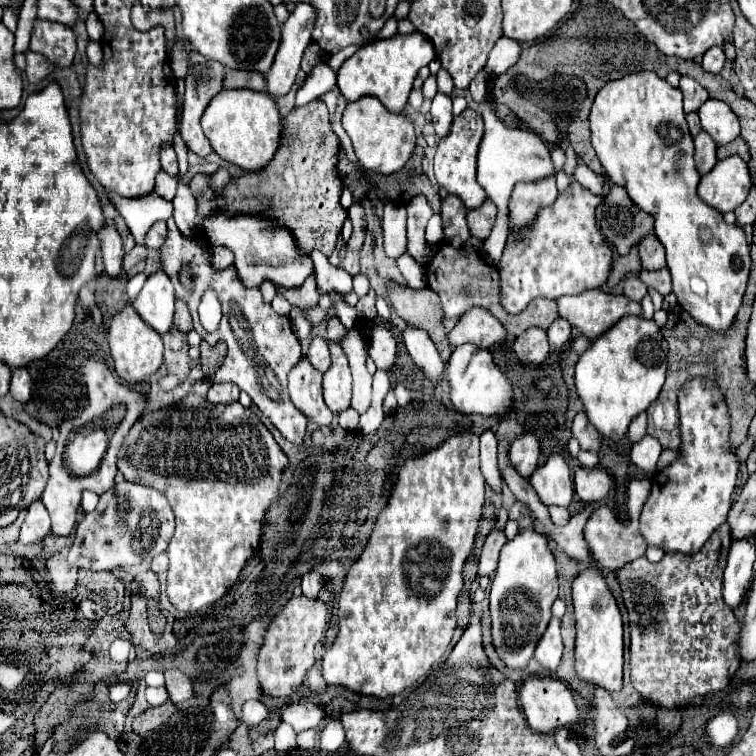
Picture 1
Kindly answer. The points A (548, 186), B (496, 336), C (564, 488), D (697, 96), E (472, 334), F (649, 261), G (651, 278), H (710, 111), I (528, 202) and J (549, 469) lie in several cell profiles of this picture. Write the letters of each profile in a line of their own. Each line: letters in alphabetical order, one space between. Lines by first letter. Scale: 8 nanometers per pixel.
A I
B E
C J
D
F
G
H

